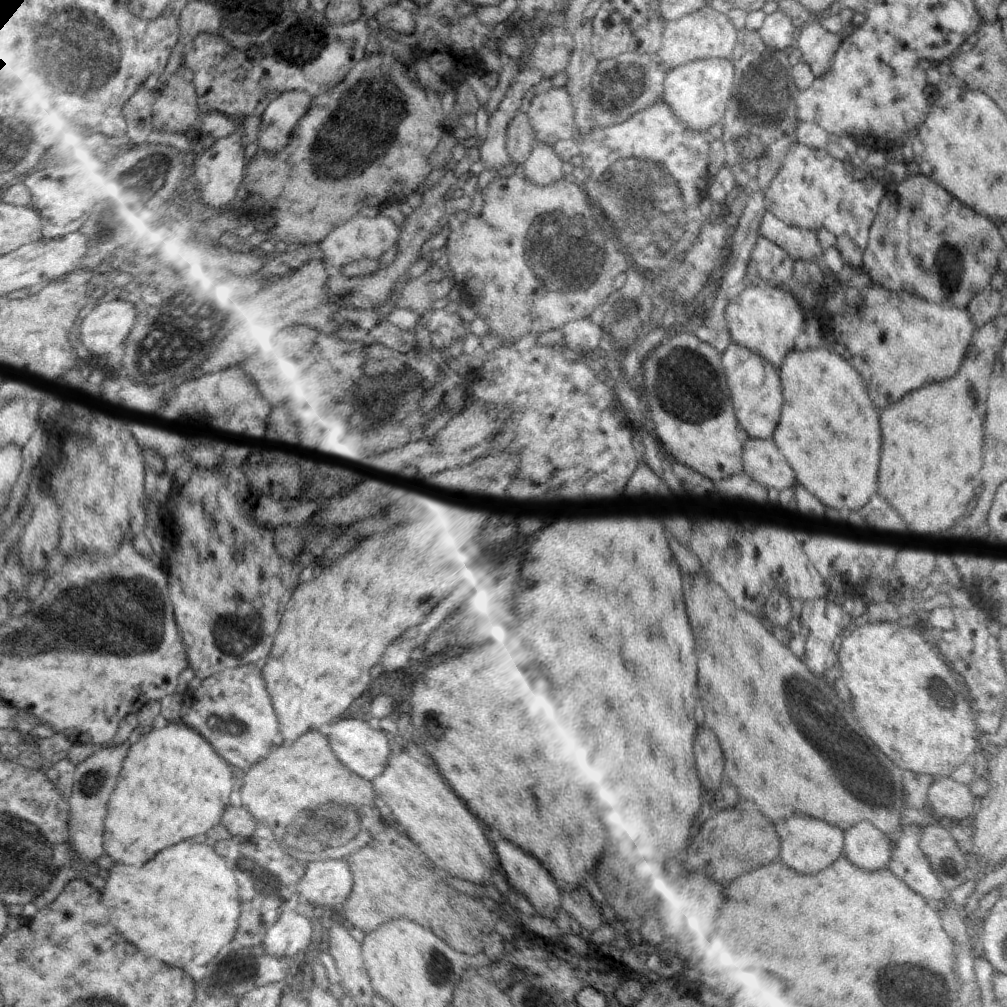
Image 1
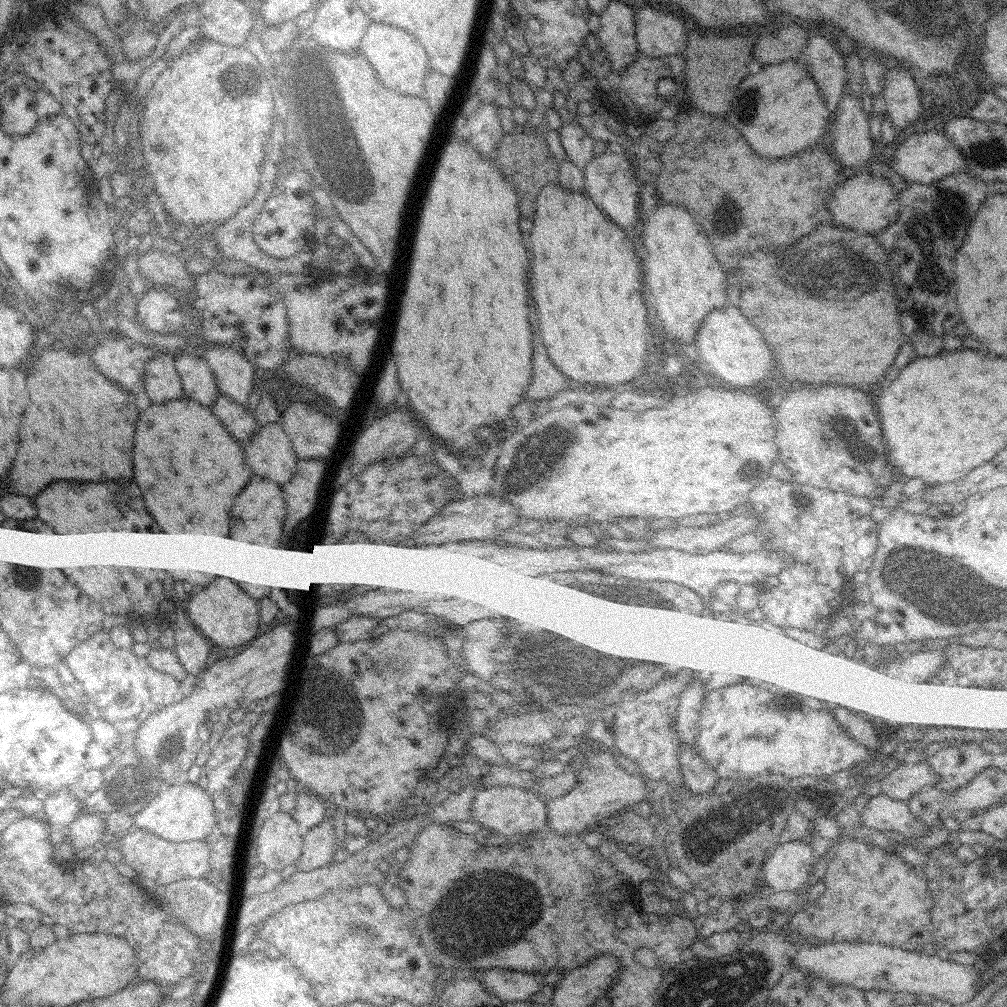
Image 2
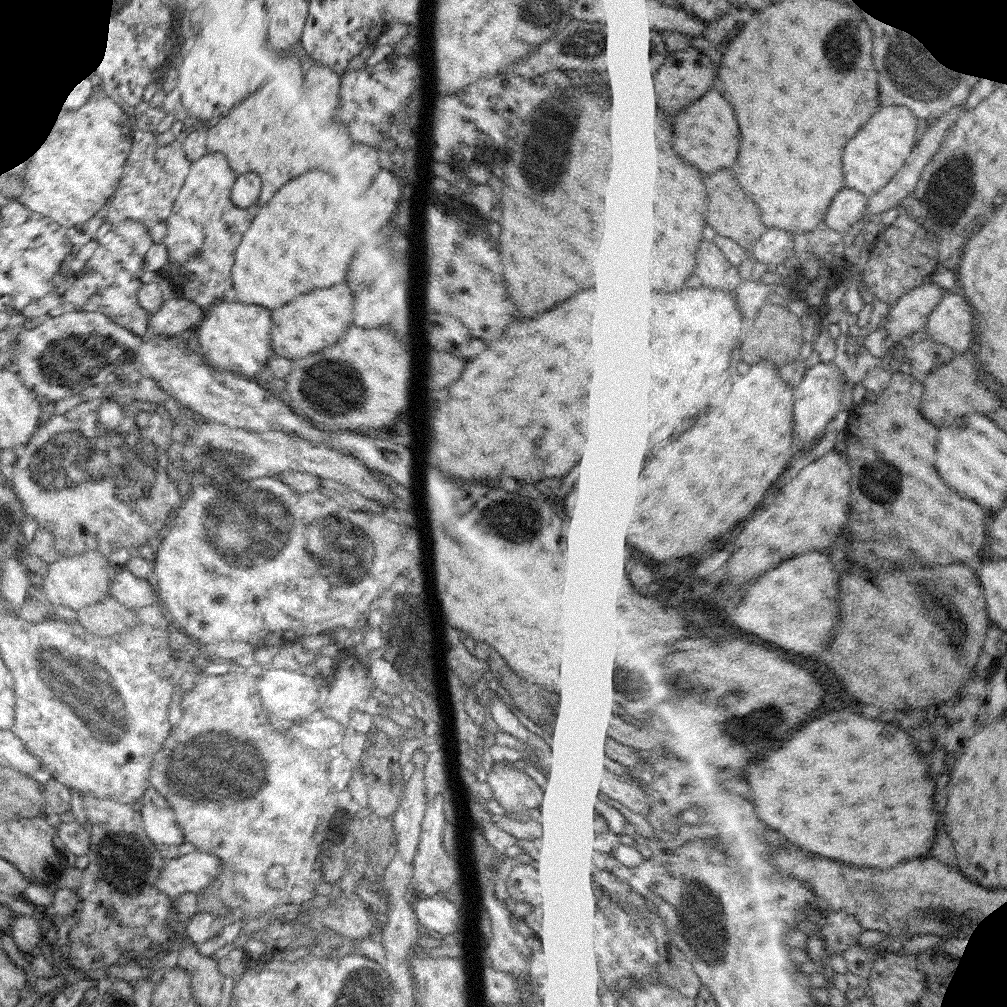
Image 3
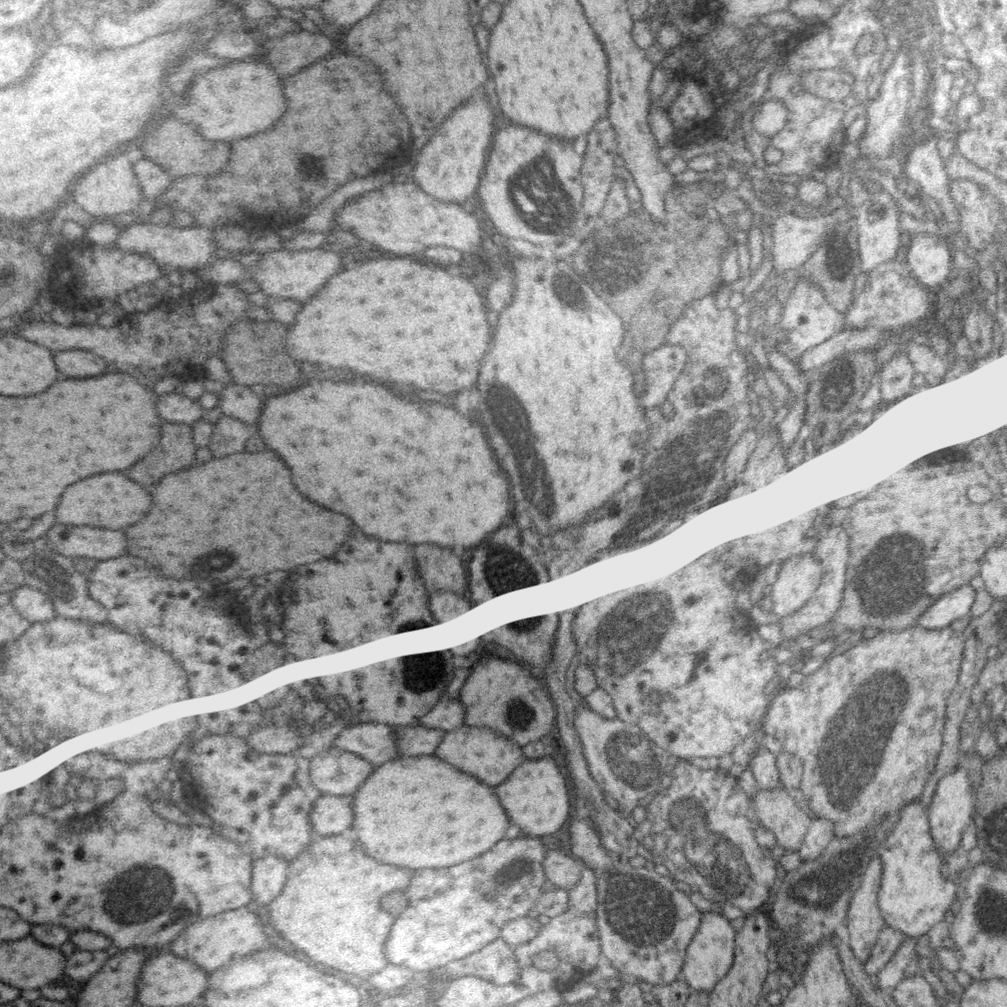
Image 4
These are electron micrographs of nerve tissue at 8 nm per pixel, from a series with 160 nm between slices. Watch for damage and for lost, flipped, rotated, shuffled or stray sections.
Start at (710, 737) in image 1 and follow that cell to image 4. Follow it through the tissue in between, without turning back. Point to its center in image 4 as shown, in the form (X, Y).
(232, 433)

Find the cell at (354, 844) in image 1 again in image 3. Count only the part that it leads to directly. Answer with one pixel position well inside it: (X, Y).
(922, 640)

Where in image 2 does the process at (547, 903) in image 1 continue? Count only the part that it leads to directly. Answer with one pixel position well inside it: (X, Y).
(610, 187)

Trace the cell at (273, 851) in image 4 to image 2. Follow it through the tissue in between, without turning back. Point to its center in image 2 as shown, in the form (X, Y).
(156, 313)

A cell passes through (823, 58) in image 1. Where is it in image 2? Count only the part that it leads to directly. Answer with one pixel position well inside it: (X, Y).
(62, 808)

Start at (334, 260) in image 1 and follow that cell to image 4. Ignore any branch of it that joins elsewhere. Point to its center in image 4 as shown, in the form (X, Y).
(797, 581)

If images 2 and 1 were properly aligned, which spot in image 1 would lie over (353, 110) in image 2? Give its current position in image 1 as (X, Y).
(811, 758)

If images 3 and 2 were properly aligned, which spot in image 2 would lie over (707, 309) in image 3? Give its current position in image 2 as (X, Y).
(458, 211)

